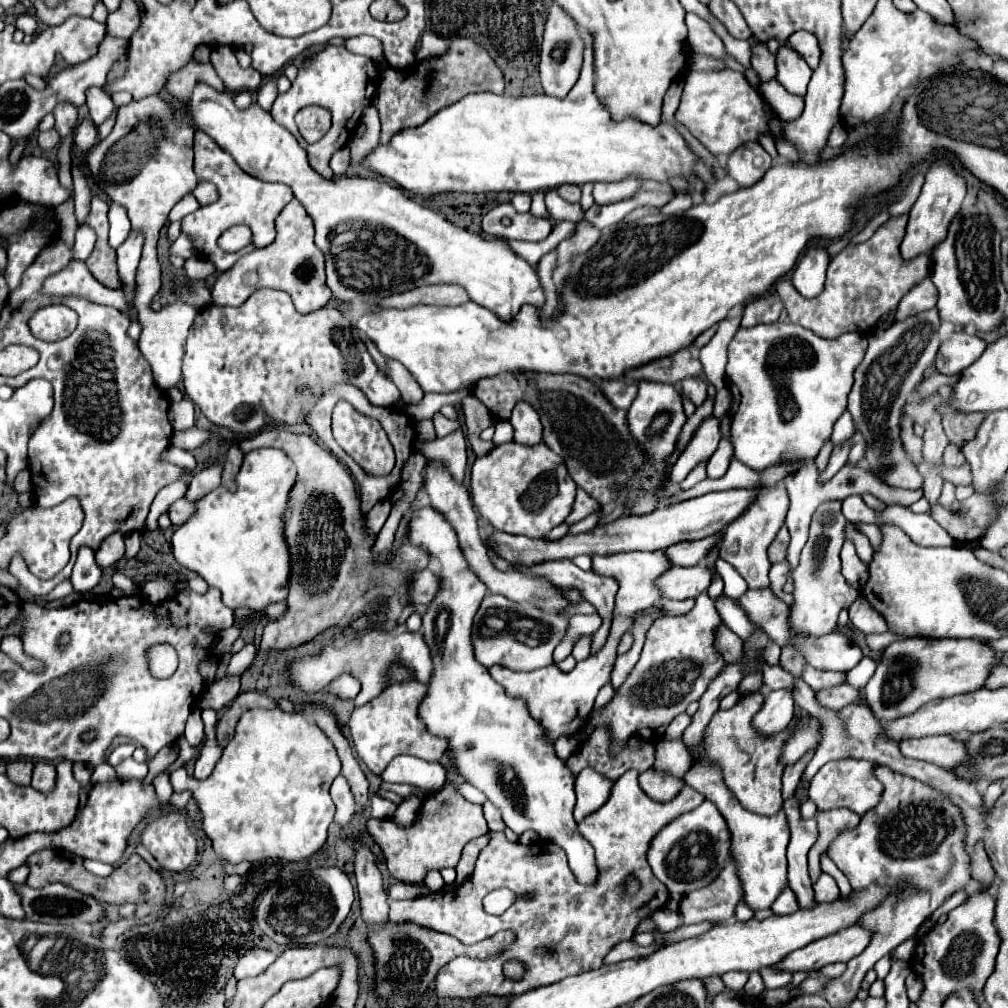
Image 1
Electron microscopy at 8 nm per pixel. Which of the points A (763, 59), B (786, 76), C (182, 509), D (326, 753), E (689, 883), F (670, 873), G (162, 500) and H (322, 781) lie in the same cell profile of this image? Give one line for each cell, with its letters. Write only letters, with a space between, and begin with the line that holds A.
A
B
C
D H
E F
G

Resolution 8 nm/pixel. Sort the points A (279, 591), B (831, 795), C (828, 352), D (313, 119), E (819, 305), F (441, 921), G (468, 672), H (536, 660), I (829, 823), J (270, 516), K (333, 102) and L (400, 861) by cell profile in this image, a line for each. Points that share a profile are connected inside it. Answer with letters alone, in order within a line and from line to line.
A J
B
C
D
E
F
G
H
I
K
L

